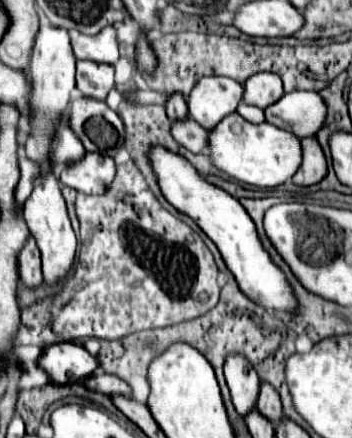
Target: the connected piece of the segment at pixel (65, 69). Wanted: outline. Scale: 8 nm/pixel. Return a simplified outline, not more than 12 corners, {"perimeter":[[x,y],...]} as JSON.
{"perimeter":[[41,25],[29,159],[49,169],[49,133],[75,89],[69,29]]}

